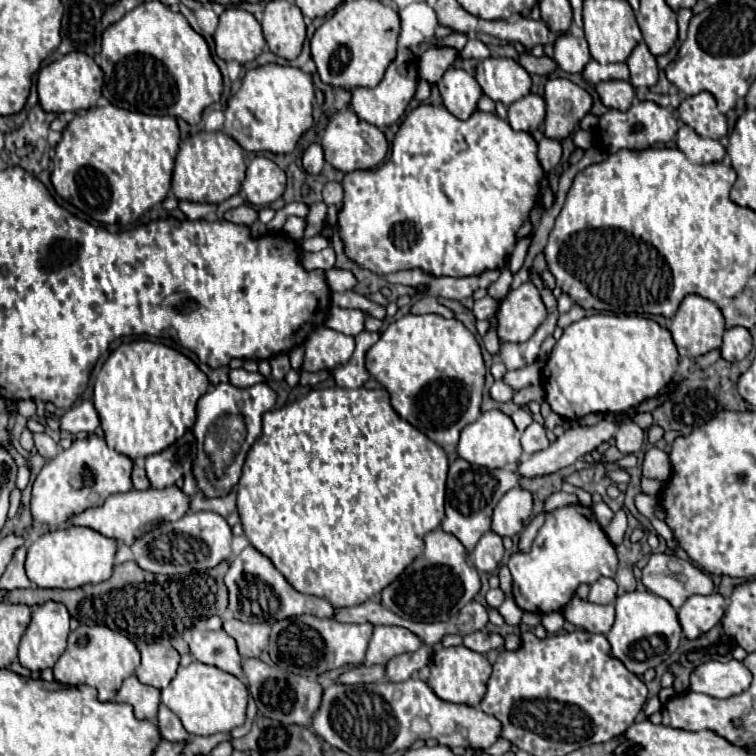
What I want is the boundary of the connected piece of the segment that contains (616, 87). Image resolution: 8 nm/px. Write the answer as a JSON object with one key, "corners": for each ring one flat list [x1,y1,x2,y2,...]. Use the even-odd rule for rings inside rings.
{"corners":[[604,81,596,85,596,93,604,107,626,111,634,101,634,87,628,81]]}

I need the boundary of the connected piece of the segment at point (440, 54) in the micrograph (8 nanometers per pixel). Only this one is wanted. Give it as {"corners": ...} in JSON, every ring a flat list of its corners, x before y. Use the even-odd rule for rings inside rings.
{"corners":[[432,45,418,61,418,73,420,77,428,79,430,83,436,83,444,71,458,59,458,49,454,47,436,47]]}

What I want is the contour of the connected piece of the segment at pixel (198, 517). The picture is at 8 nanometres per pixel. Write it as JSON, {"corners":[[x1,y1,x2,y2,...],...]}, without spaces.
{"corners":[[200,511,188,513,176,523,164,523,144,539,132,545,136,563,150,573,188,573,188,571,206,571,230,557,232,529,226,519,218,513]]}

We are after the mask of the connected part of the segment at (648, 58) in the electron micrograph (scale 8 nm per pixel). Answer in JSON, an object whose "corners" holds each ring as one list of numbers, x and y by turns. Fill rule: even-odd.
{"corners":[[638,43,626,63,630,67,630,83,634,87,652,87,652,85,656,85,658,65,656,65,656,57,648,51,646,43]]}

